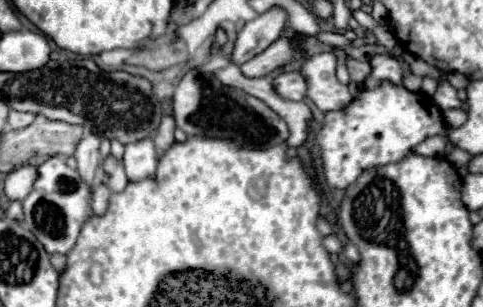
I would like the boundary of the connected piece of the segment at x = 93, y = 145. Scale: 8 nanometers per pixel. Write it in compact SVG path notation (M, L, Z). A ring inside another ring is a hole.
M91 132L89 136L83 136L81 142L77 144L77 150L75 150L75 160L77 160L77 170L81 172L83 180L87 180L91 184L93 180L93 174L99 166L99 136L95 132Z

